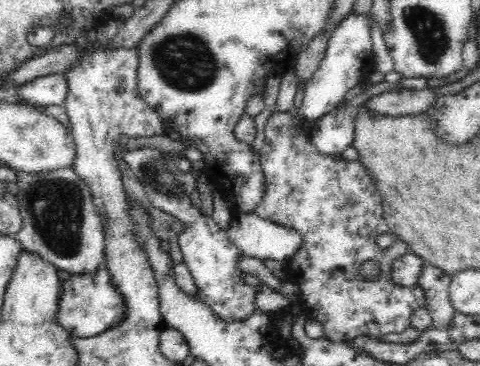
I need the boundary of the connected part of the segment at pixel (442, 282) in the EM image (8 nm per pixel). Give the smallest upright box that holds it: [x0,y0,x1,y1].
[416,261,456,329]

